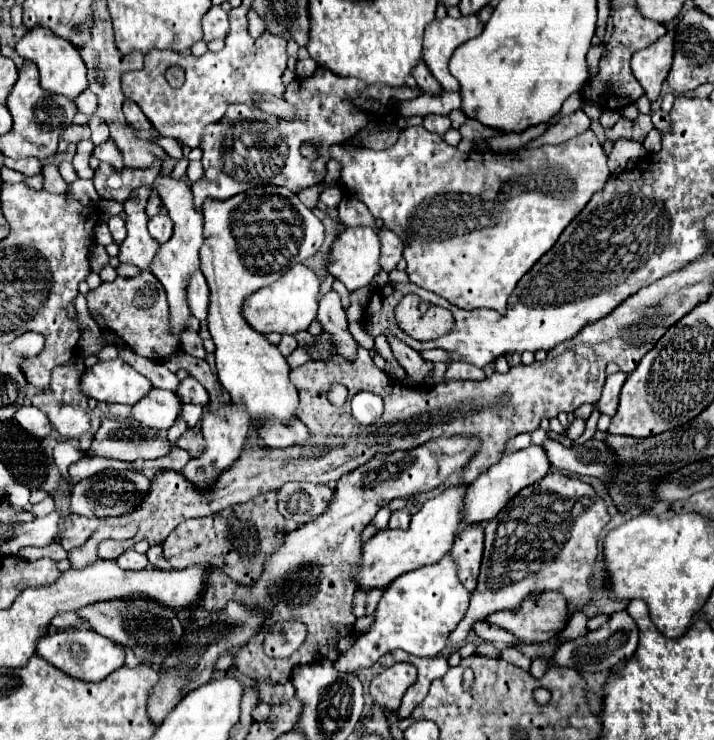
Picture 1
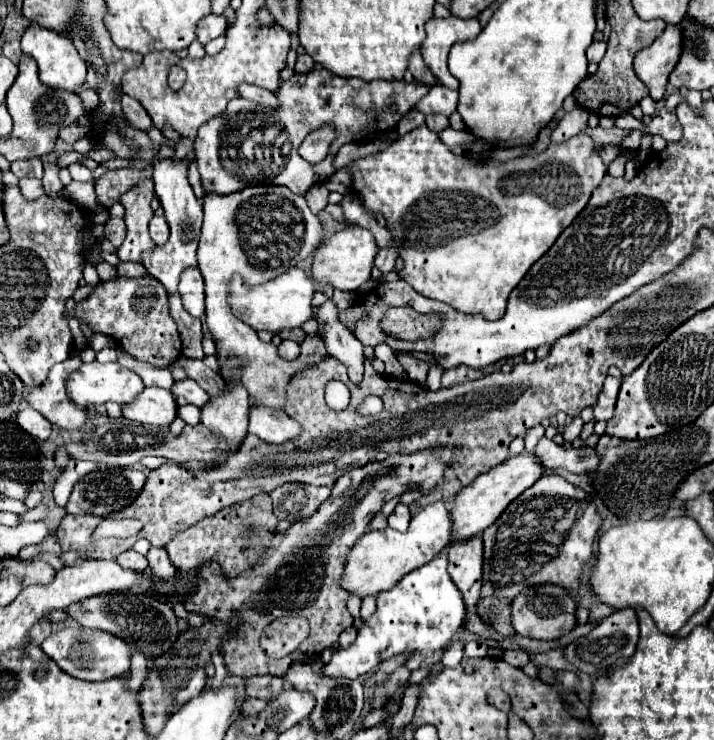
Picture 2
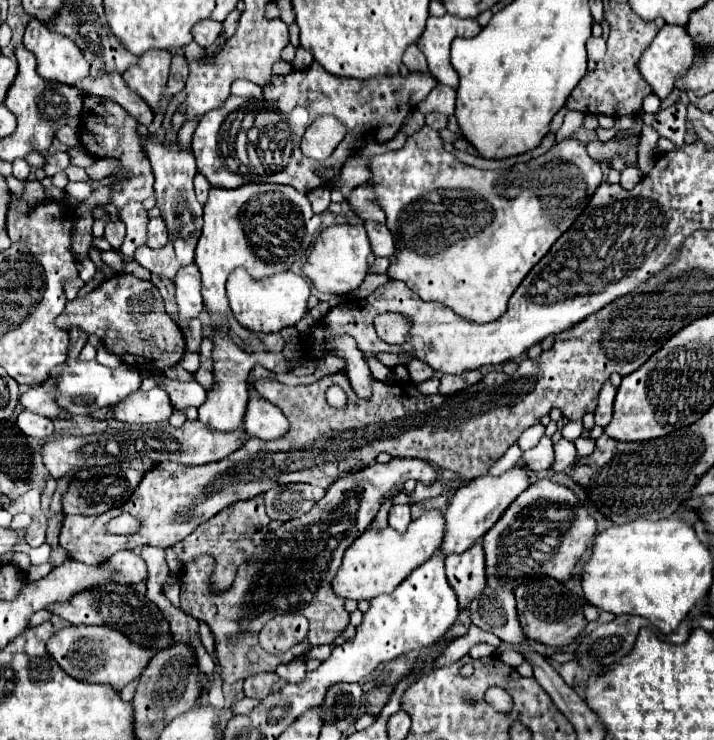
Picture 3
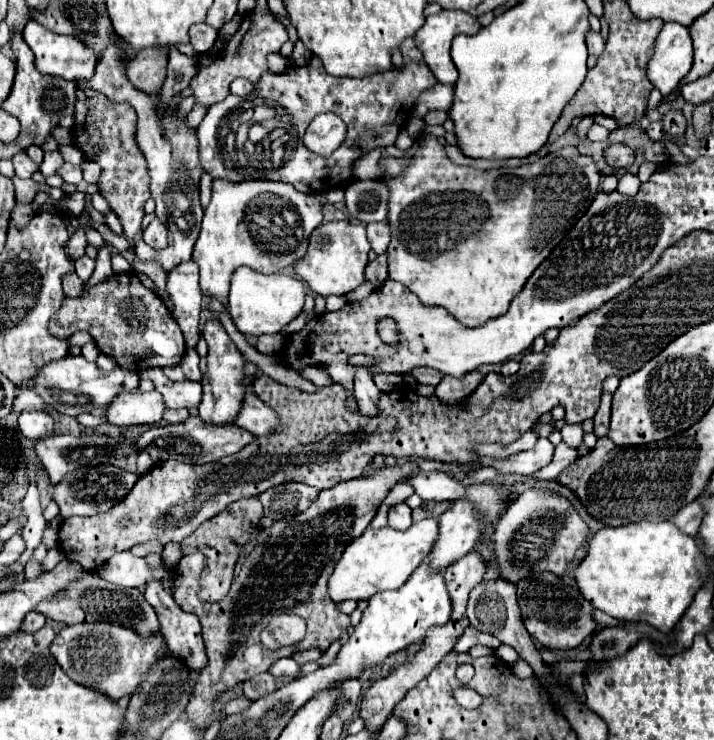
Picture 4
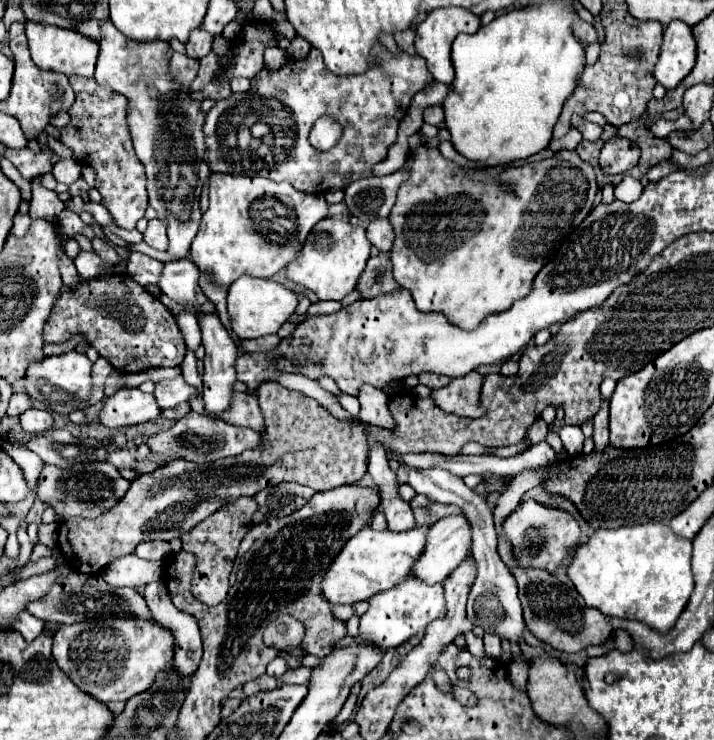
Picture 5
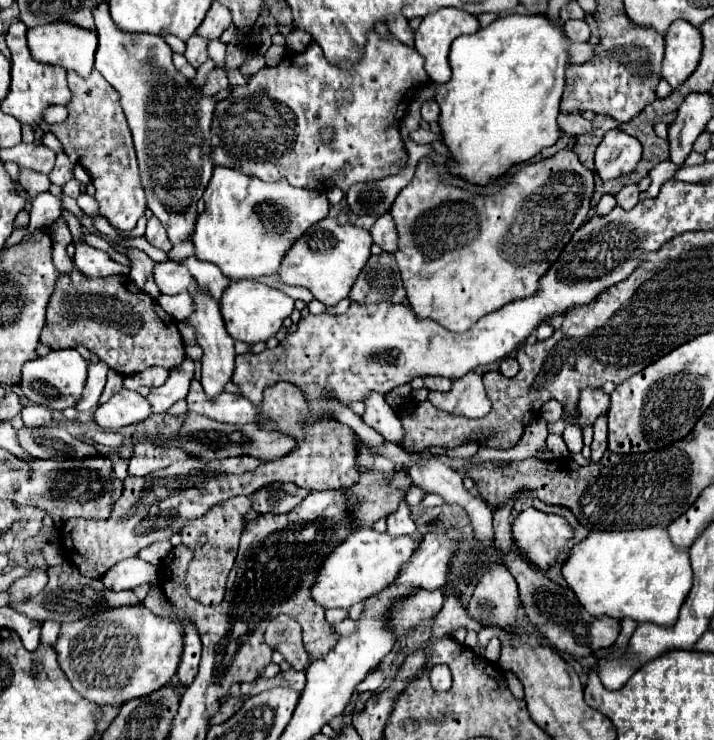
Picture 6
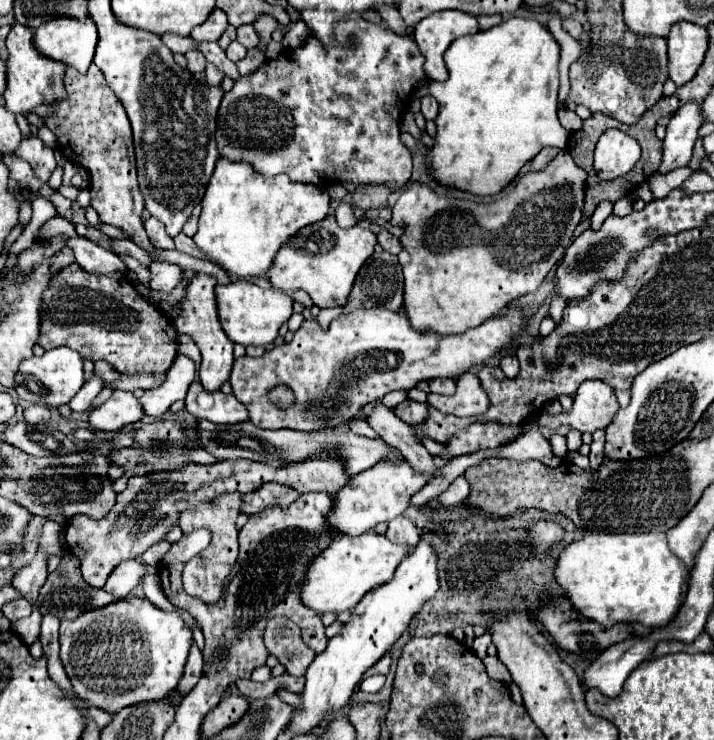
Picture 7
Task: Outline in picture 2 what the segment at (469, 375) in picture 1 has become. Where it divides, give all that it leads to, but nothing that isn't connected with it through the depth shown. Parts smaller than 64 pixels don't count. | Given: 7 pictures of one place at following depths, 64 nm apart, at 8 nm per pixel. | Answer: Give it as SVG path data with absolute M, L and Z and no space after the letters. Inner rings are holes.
M460 366L460 368L452 368L448 372L444 372L442 376L442 388L450 388L452 384L464 384L476 378L482 378L484 374L480 370L472 370L468 366Z

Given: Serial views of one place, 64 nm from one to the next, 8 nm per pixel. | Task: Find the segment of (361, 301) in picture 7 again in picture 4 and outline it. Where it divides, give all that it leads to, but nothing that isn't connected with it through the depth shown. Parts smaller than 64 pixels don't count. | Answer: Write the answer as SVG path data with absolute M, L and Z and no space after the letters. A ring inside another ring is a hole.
M386 254L374 258L372 262L368 262L366 266L366 280L372 284L372 288L380 288L386 280L388 280L388 262L386 262Z

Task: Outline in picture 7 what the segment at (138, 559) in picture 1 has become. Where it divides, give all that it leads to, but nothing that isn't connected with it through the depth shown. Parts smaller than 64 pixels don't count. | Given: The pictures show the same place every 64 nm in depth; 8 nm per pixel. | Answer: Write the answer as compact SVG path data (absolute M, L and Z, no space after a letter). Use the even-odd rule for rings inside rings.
M126 560L114 568L114 572L108 576L104 590L116 598L126 598L144 576L144 566L136 560Z

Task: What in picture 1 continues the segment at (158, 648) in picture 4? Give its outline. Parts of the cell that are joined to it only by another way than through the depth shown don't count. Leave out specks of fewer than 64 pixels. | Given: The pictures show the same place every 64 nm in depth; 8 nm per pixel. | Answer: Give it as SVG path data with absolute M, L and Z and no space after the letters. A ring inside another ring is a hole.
M70 628L70 630L48 634L40 640L36 654L48 660L52 666L66 672L68 676L86 682L100 682L108 674L124 666L124 648L118 642L108 640L90 628Z

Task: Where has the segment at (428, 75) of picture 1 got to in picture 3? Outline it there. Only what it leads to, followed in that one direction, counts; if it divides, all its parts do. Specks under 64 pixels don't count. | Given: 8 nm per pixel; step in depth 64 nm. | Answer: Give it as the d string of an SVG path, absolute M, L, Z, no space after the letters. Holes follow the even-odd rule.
M410 44L406 50L404 50L404 64L410 72L428 72L428 66L426 66L426 58L424 54L418 50L416 44Z

